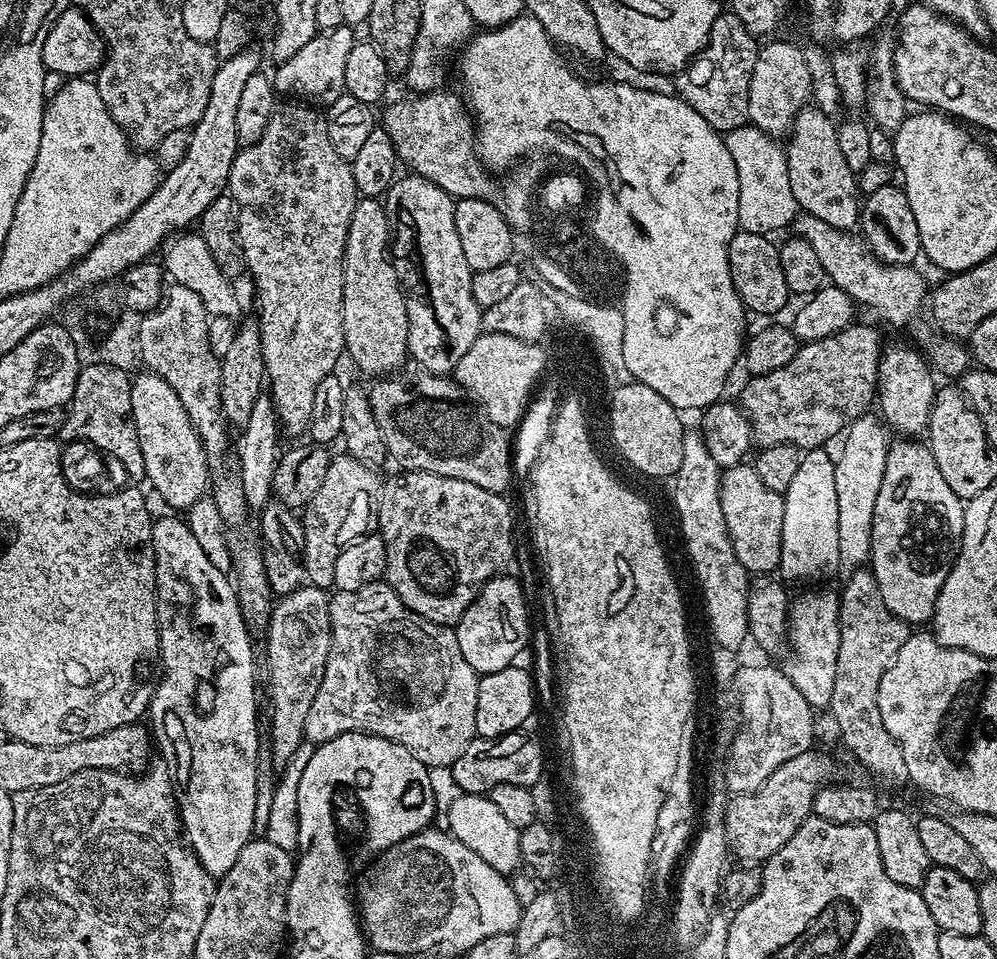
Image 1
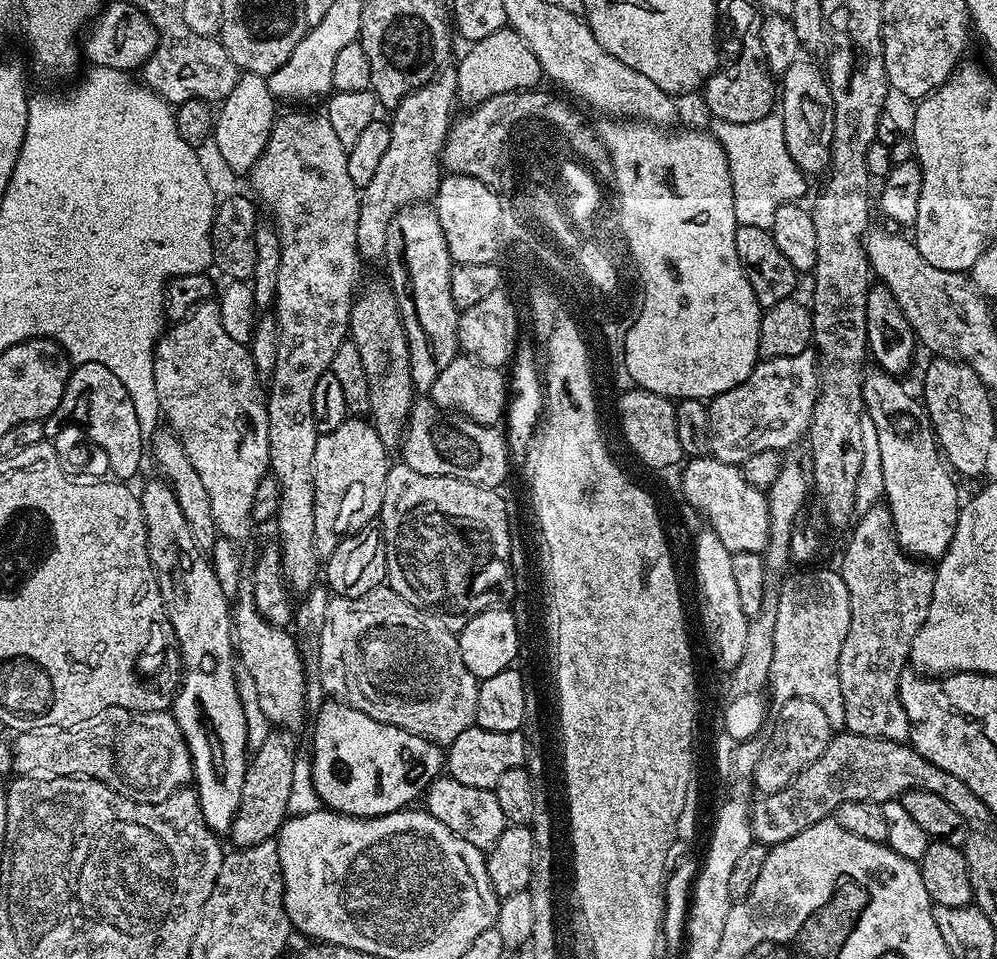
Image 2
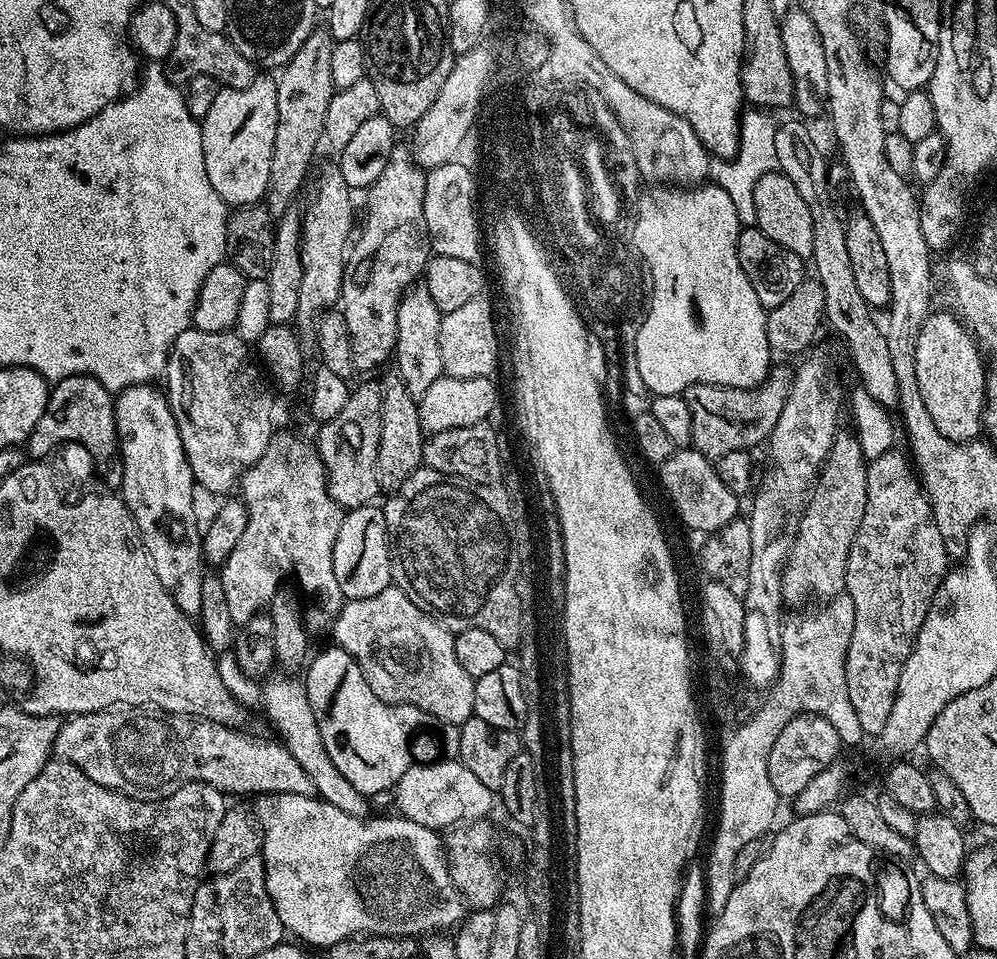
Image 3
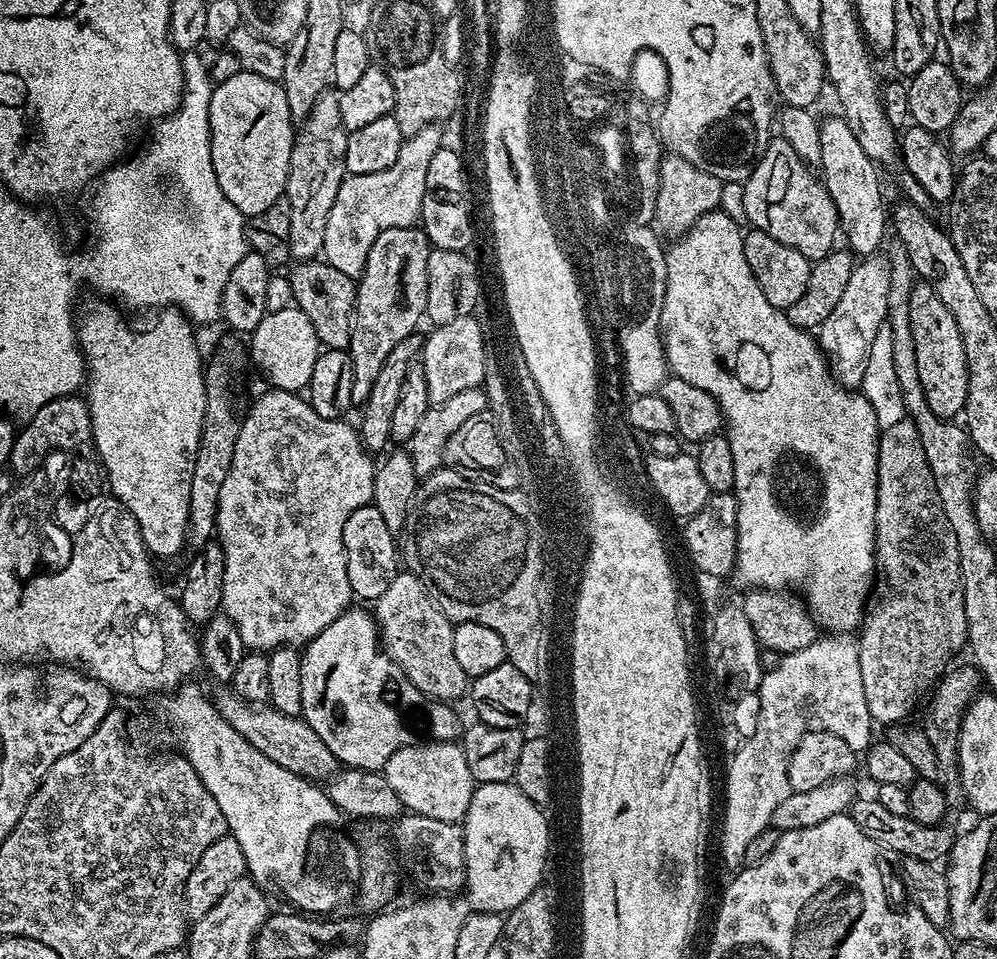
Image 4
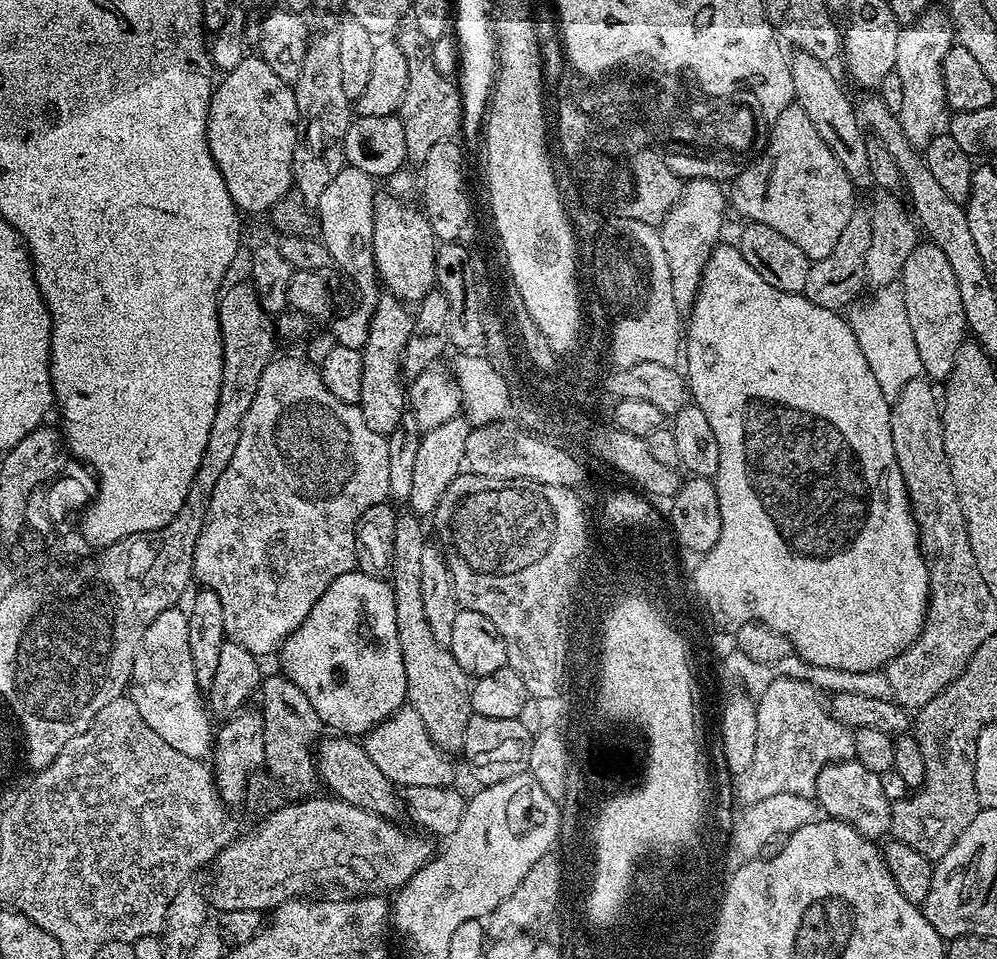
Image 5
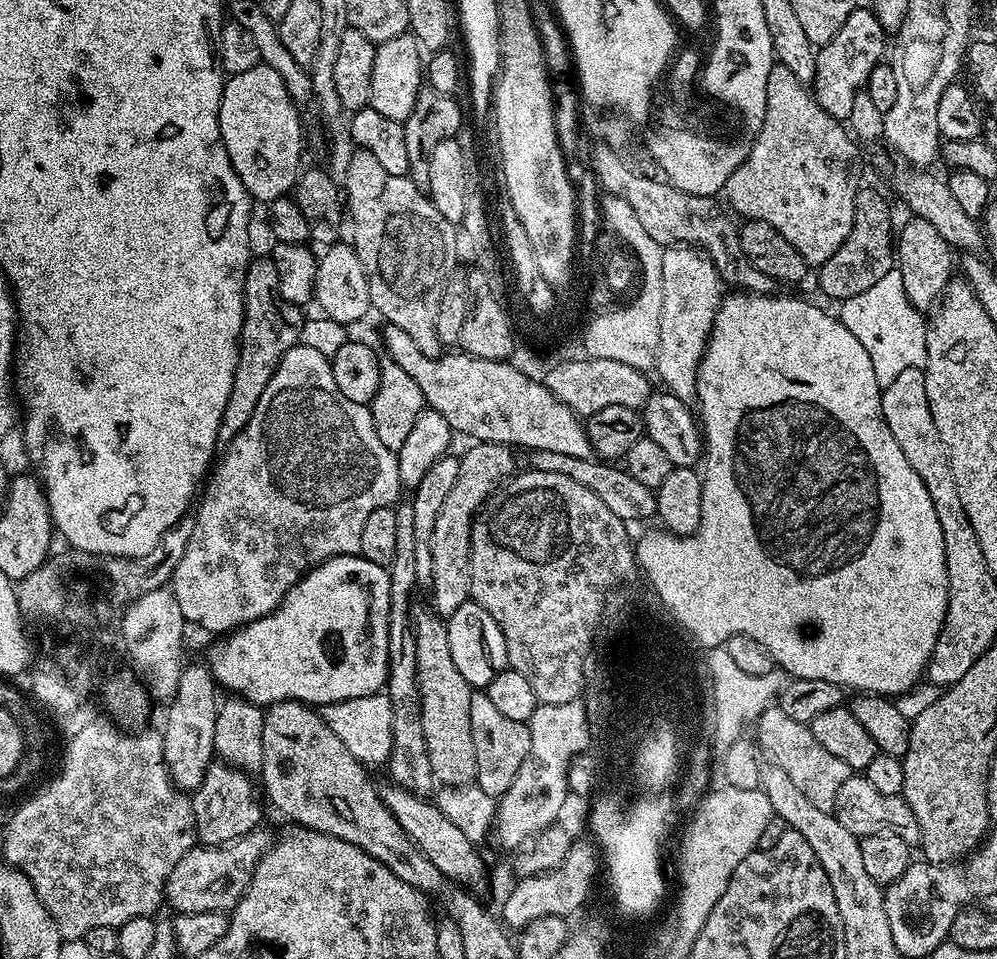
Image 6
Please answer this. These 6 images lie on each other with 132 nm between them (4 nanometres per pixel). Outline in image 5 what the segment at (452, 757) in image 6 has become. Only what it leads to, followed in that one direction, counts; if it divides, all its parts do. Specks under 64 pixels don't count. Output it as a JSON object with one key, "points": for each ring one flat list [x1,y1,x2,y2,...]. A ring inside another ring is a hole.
{"points":[[404,510,397,515,394,526,394,558,390,583,394,594,394,614,398,622,398,642,402,646,402,662,406,666,406,690,408,691,407,703,418,714,422,714,422,726,430,734,430,738,443,752,449,754,459,753,464,747,466,738,466,722,473,716,472,690,470,677,467,672,458,666,458,662,445,645,440,644,430,634,430,626,426,622,426,606,422,606,422,550,426,547,424,528,421,517,411,510]]}

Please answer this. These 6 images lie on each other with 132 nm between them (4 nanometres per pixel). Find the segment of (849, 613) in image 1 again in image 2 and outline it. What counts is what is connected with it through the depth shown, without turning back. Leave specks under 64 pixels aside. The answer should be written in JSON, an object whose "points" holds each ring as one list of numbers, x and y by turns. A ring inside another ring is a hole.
{"points":[[883,503,876,504,873,508,864,512,859,519,855,521,851,532,852,537,849,538,848,545,844,548,844,557,841,558,840,565,838,565,838,571,846,582,846,590,850,598,850,630,846,630,846,642,842,642,842,654,838,658,838,682,842,682,842,702,846,706,846,722,844,723,844,728,854,734,904,742,909,739,909,735,906,710,900,701,900,676,909,667,910,657,912,655,912,643,918,634,918,630,922,626,922,622,928,617,930,602,934,594,934,578,936,574,931,563,921,562,919,559,909,556,908,553,896,543,896,532,892,528,892,515,888,507]]}

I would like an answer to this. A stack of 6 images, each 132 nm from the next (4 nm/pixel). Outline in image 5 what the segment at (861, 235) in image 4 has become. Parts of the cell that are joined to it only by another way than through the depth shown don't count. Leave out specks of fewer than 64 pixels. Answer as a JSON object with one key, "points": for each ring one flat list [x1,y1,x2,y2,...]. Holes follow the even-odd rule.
{"points":[[797,51,791,57,792,77,794,78,795,103,800,105,802,110,814,122,814,130,822,137,822,142,830,146,830,150,838,162,842,162,842,170,852,179,856,186,872,184,870,174,869,155,865,129,860,123,860,117,856,115,854,100,848,97,848,92,836,81,836,76,831,72,825,61,814,58,812,54]]}

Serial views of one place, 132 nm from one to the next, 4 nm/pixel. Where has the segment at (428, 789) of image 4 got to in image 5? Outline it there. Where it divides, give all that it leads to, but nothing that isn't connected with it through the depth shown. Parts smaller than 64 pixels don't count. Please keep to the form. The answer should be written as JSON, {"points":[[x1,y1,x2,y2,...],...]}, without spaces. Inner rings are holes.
{"points":[[410,706,399,708,393,716,382,721,377,728,371,728,362,740,366,754,374,761,374,766,386,774,386,778,397,786,442,786,453,783,456,772,452,769,449,753,435,744,422,726,422,714]]}

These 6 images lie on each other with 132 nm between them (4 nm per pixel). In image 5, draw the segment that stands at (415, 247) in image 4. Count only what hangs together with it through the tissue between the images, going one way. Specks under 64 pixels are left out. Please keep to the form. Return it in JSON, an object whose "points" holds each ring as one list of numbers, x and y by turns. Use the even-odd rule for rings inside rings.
{"points":[[381,295,380,305,374,310,373,321,370,322,369,338,360,354,362,398,358,407,362,410,362,418,366,418,366,426,383,437,401,427,406,416,406,384,402,379,402,361,406,342,412,333,414,316,404,308,407,307,398,302,396,297]]}

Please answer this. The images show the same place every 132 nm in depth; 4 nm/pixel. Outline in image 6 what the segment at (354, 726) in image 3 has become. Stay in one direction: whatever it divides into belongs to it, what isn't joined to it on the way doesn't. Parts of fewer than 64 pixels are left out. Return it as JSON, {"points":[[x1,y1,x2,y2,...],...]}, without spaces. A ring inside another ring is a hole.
{"points":[[335,556,306,572,303,578,284,595,284,601,273,612,258,618,254,622,235,629,223,637,221,644,216,644,208,652,206,663,212,670,212,677,225,693,240,697,252,704,267,706,283,700,298,700,309,706,323,706,334,702,346,702,350,698,375,696,388,683,388,623,390,622,390,578,388,570,370,562,365,556]]}

